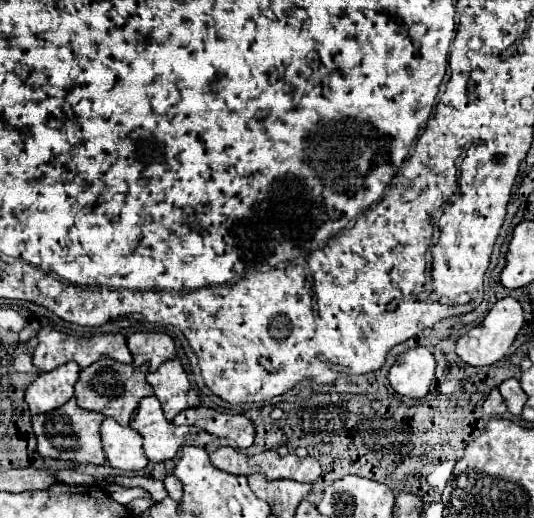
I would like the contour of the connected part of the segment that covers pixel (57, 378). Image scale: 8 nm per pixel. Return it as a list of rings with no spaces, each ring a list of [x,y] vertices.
[[[66,363],[54,371],[40,373],[38,379],[26,389],[26,403],[30,407],[30,413],[50,413],[64,405],[74,395],[78,371],[80,367],[76,363]]]

